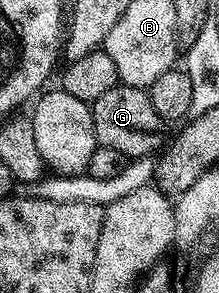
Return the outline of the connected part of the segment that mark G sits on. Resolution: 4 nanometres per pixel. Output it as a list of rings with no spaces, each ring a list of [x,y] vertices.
[[[119,84],[111,88],[111,92],[103,92],[99,100],[91,103],[91,109],[98,146],[115,148],[115,152],[123,152],[126,159],[130,159],[152,155],[152,150],[160,151],[166,145],[167,124],[151,105],[148,89]]]

